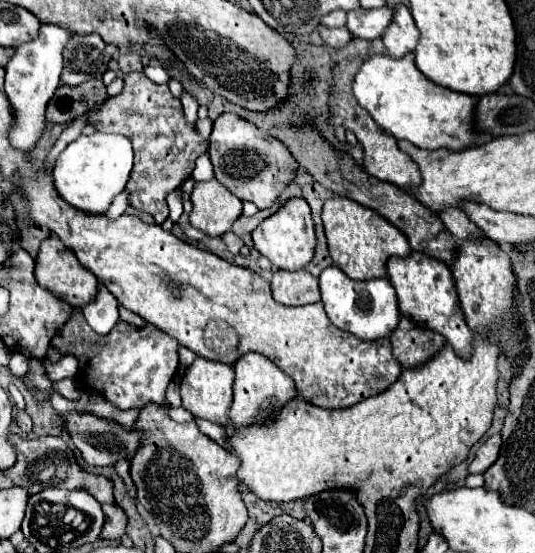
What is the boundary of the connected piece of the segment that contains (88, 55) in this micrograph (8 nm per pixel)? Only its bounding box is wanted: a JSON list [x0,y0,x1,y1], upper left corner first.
[62,34,108,86]

